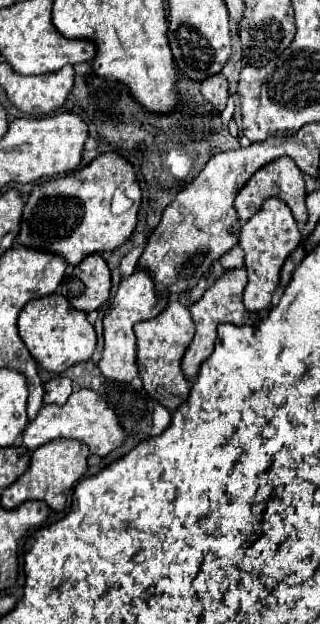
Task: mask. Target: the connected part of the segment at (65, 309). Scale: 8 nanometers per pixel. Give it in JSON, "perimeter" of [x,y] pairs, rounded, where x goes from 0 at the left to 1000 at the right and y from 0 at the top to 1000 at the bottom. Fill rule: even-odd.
{"perimeter":[[[159,471],[141,478],[91,481],[59,503],[59,538],[78,548],[109,580],[134,593],[178,596],[178,599],[259,577],[278,577],[303,551],[297,529],[272,516],[266,500],[228,497],[222,487],[191,471]]]}

